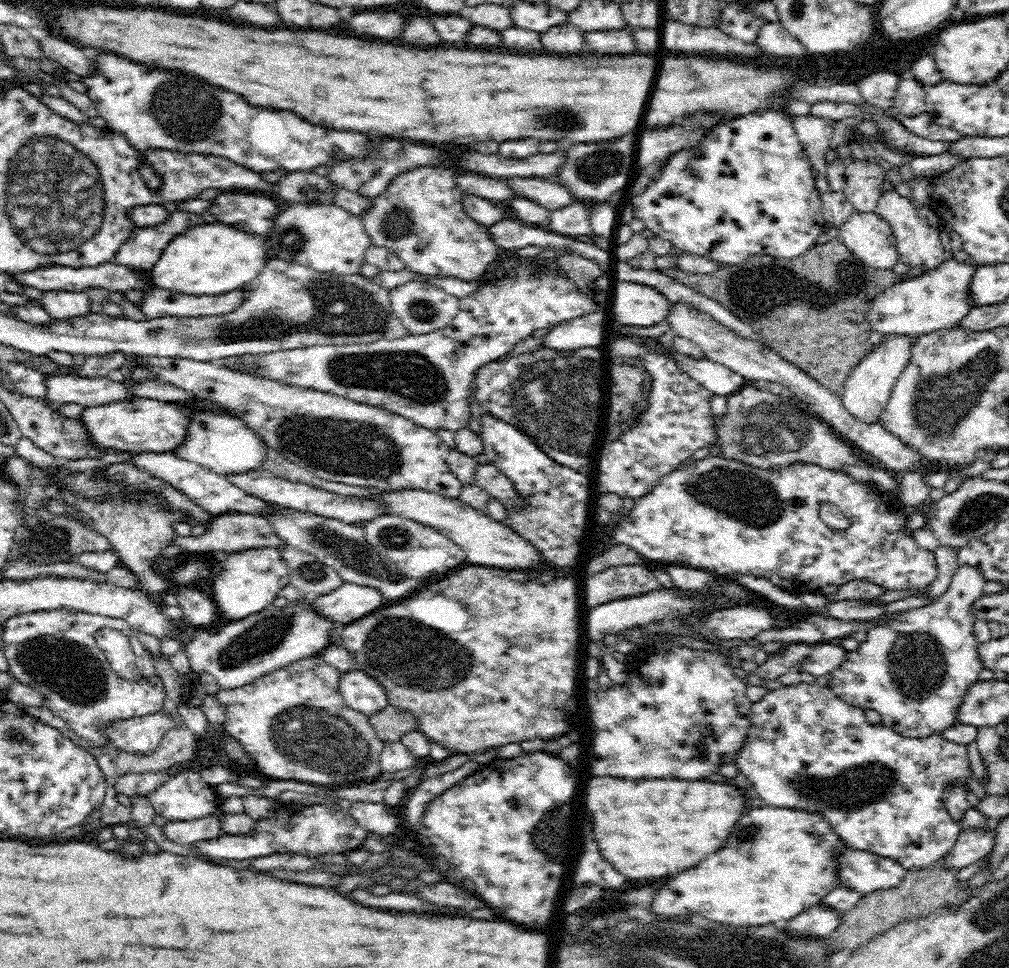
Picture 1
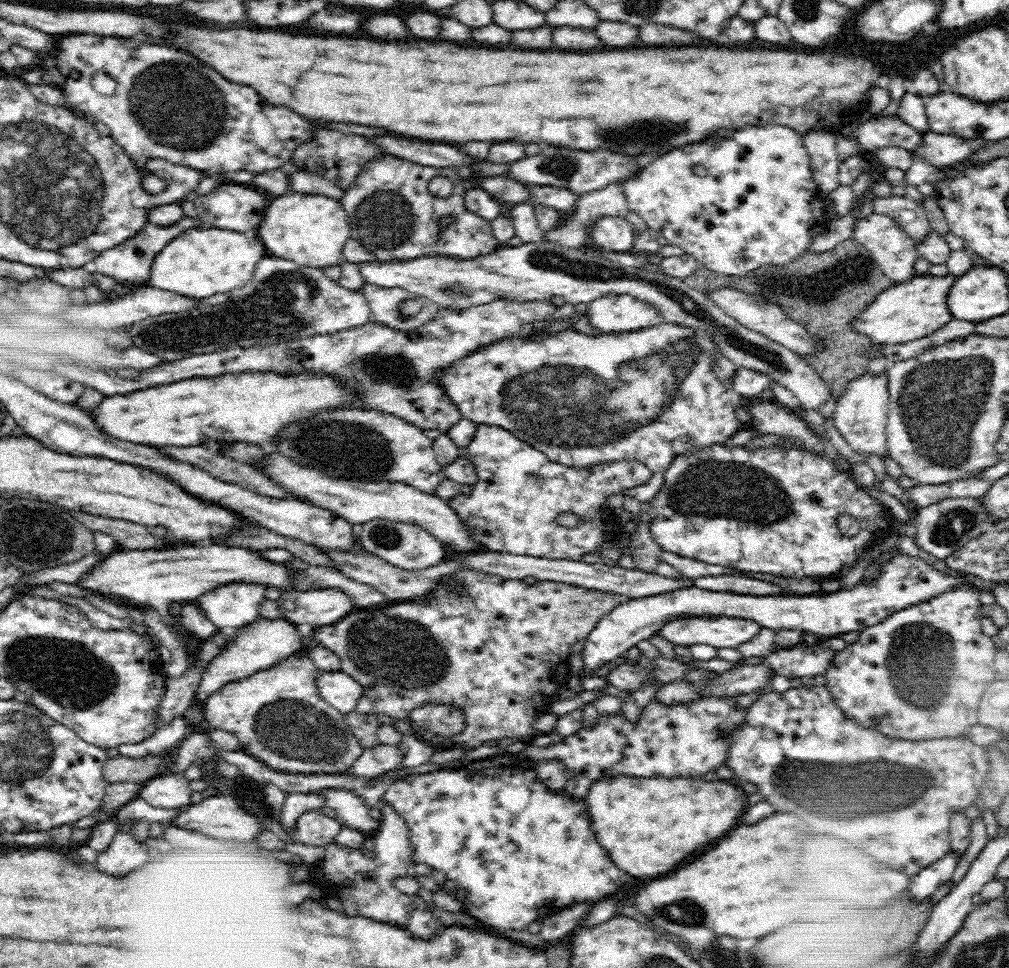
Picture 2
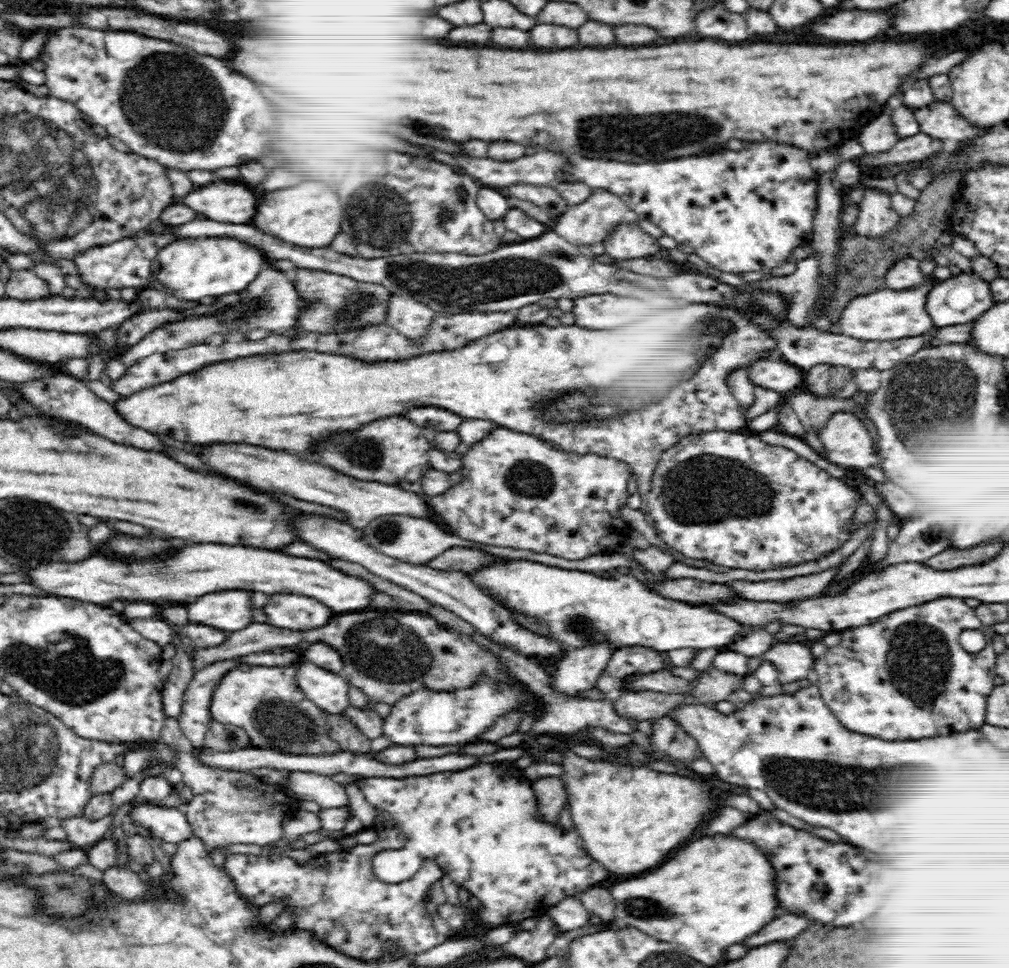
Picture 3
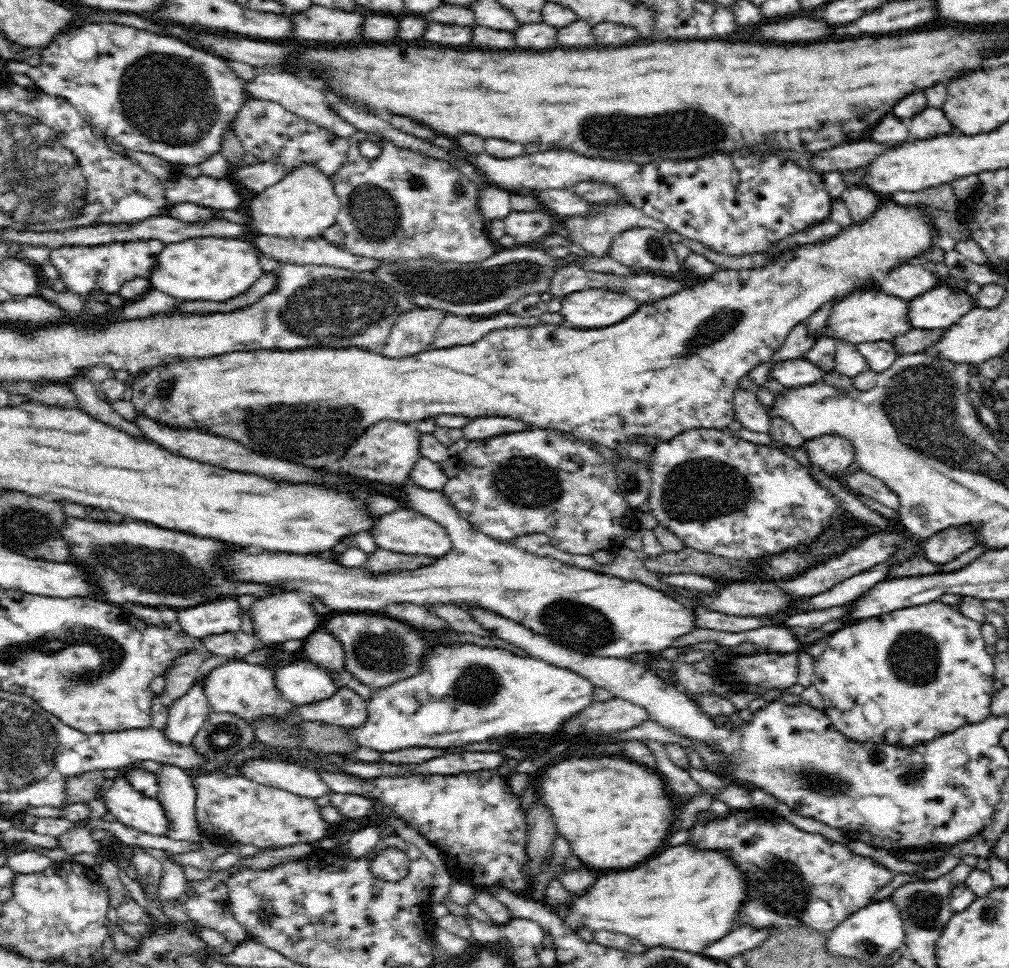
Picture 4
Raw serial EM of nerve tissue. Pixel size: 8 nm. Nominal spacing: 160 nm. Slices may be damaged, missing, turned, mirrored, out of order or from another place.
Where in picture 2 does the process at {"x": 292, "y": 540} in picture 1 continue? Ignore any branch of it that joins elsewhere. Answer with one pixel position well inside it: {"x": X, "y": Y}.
{"x": 356, "y": 564}

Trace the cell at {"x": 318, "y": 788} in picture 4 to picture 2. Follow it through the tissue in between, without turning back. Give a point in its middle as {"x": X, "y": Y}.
{"x": 355, "y": 812}

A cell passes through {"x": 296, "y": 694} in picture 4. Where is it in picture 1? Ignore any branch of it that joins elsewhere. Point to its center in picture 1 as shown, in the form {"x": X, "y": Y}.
{"x": 360, "y": 692}

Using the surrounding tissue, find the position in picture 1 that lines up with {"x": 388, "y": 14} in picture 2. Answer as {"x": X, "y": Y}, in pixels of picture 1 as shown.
{"x": 394, "y": 15}

